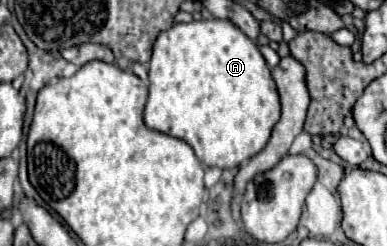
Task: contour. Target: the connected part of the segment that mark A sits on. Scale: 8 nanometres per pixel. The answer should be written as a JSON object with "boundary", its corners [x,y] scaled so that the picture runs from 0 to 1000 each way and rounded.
{"boundary":[[[581,77],[452,93],[395,175],[385,402],[370,492],[385,524],[473,565],[535,679],[602,687],[664,630],[726,467],[721,378],[659,167]]]}

